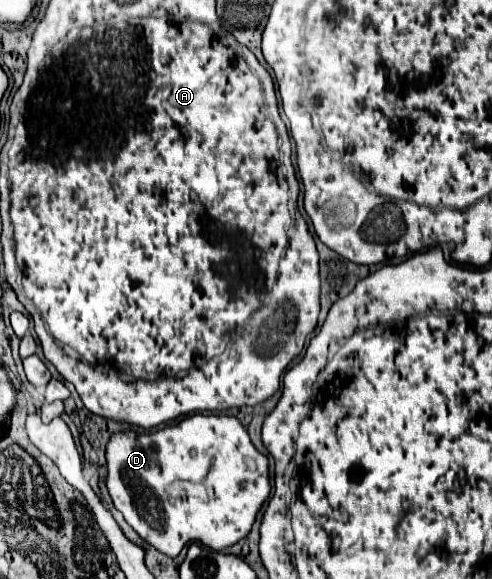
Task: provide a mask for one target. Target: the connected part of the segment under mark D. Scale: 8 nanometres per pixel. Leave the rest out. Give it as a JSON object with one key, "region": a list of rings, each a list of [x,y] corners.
{"region":[[[193,414],[183,418],[179,424],[173,426],[165,426],[161,430],[155,432],[117,432],[111,436],[109,444],[107,444],[107,488],[111,494],[111,500],[115,504],[115,508],[125,516],[127,524],[141,536],[145,538],[151,546],[155,546],[159,552],[169,554],[171,558],[179,556],[179,552],[183,550],[185,544],[191,542],[199,542],[205,544],[213,550],[223,550],[225,546],[231,546],[235,542],[239,542],[241,538],[245,538],[257,518],[257,512],[261,510],[263,502],[267,500],[269,492],[271,492],[271,484],[269,484],[269,462],[263,454],[257,452],[257,448],[251,444],[247,430],[241,426],[241,422],[235,416],[215,416],[215,414]]]}

